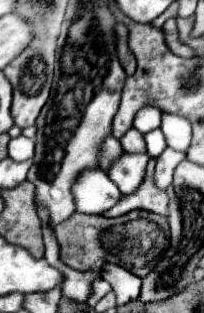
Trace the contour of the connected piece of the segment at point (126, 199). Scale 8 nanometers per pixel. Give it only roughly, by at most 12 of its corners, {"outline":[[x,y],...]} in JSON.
{"outline":[[150,158],[142,185],[122,195],[104,217],[132,209],[168,215],[168,195],[154,189],[157,158]]}

